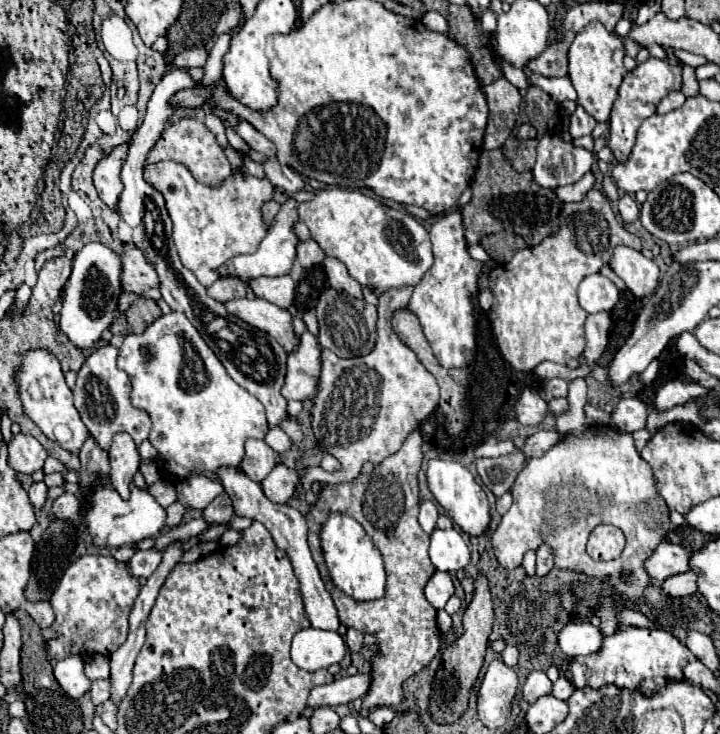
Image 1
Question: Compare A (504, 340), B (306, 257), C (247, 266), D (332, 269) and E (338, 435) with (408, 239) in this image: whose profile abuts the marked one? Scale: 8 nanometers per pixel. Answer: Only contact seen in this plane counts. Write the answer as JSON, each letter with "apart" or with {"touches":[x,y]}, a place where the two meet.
{"A":"apart","B":{"touches":[319,246]},"C":{"touches":[297,212]},"D":{"touches":[347,270]},"E":{"touches":[395,289]}}

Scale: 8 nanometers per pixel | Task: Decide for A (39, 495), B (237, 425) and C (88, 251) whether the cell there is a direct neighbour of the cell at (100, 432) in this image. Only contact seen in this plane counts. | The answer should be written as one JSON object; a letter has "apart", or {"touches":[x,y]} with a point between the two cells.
{"A":"apart","B":{"touches":[131,390]},"C":{"touches":[94,348]}}

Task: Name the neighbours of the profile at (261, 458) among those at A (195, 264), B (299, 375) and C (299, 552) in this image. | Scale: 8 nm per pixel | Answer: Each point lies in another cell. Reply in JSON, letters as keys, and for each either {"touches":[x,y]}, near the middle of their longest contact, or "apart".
{"A":"apart","B":"apart","C":{"touches":[249,478]}}

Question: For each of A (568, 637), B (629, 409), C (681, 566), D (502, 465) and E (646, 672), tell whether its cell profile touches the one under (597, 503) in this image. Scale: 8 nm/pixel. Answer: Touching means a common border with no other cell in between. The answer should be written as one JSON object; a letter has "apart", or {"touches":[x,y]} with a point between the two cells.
{"A":{"touches":[579,618]},"B":{"touches":[617,430]},"C":{"touches":[650,557]},"D":{"touches":[517,474]},"E":{"touches":[613,633]}}

